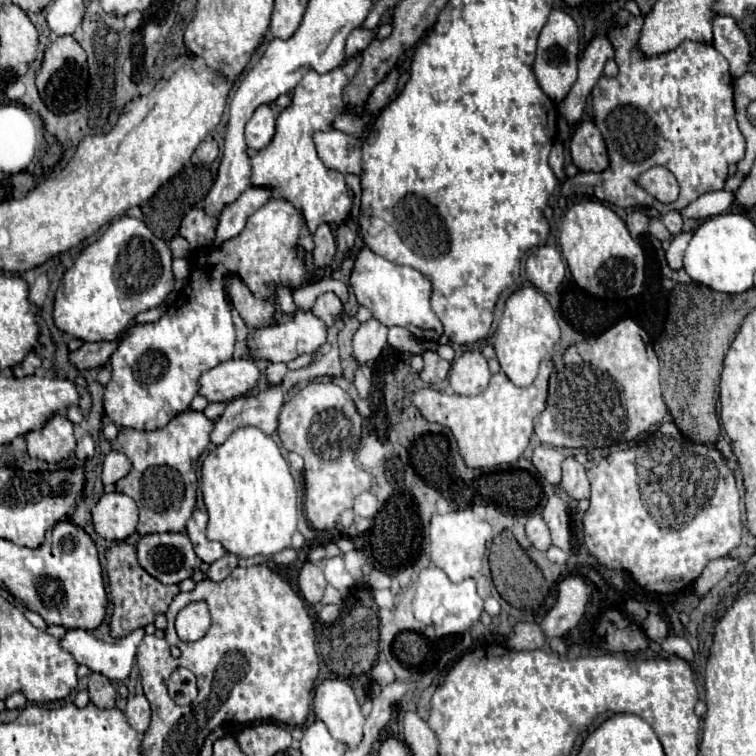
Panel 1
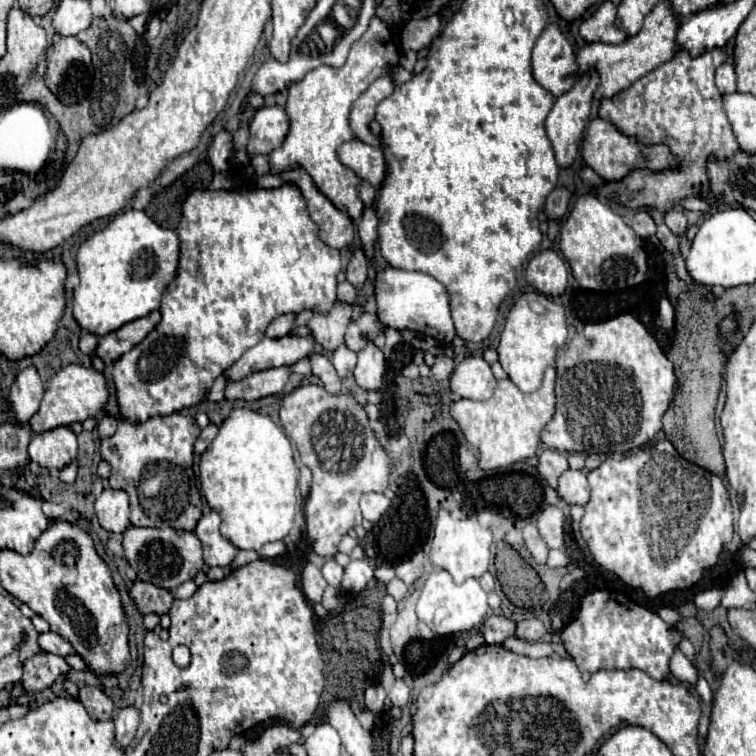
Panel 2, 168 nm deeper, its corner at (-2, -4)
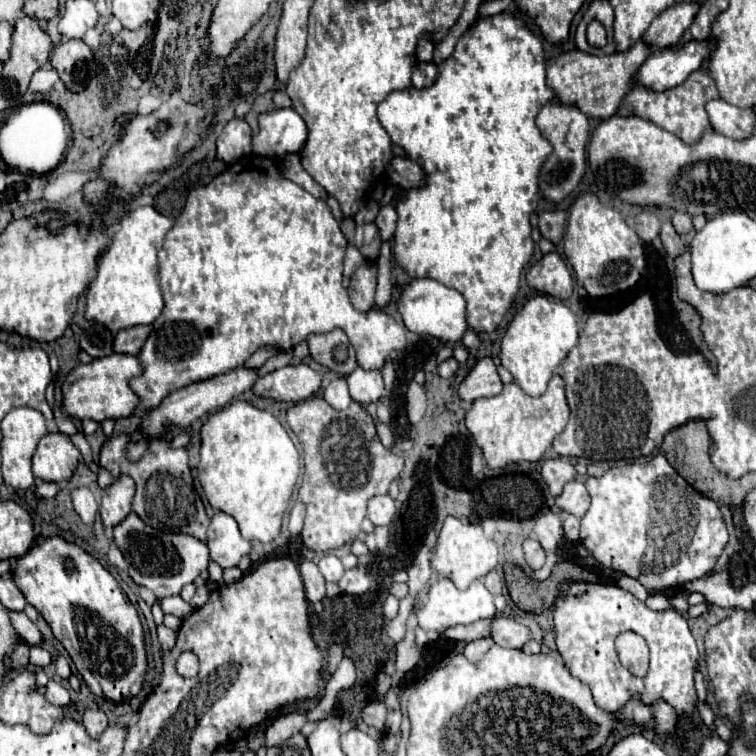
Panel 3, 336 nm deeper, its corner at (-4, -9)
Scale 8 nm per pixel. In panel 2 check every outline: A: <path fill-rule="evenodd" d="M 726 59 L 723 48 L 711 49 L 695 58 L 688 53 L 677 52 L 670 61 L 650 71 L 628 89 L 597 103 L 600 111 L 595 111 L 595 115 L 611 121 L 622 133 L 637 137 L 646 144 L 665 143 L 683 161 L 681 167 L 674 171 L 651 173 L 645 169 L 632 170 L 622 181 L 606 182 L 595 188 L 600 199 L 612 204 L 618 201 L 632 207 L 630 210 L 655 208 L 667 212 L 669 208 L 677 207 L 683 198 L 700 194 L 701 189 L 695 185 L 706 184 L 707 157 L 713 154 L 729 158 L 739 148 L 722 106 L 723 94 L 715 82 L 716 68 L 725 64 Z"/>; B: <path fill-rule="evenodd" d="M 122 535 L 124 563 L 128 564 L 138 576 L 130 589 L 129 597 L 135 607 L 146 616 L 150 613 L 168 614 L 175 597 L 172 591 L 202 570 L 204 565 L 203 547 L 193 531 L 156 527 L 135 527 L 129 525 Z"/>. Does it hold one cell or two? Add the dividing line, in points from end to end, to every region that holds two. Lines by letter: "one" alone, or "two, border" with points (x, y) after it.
A: one
B: two, border (137, 580), (151, 582), (171, 592)

